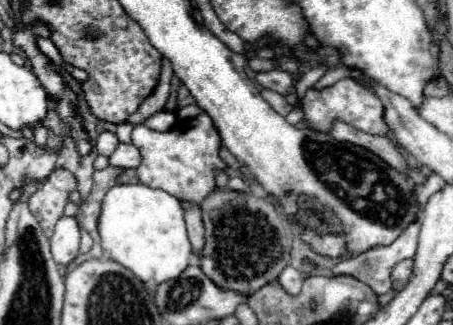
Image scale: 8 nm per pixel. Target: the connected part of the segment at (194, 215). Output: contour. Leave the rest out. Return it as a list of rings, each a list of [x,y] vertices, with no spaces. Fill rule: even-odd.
[[[181,200],[181,206],[185,208],[185,224],[187,224],[187,234],[189,242],[193,244],[193,252],[201,252],[205,238],[203,238],[203,222],[201,222],[201,210],[197,204],[189,204]]]

